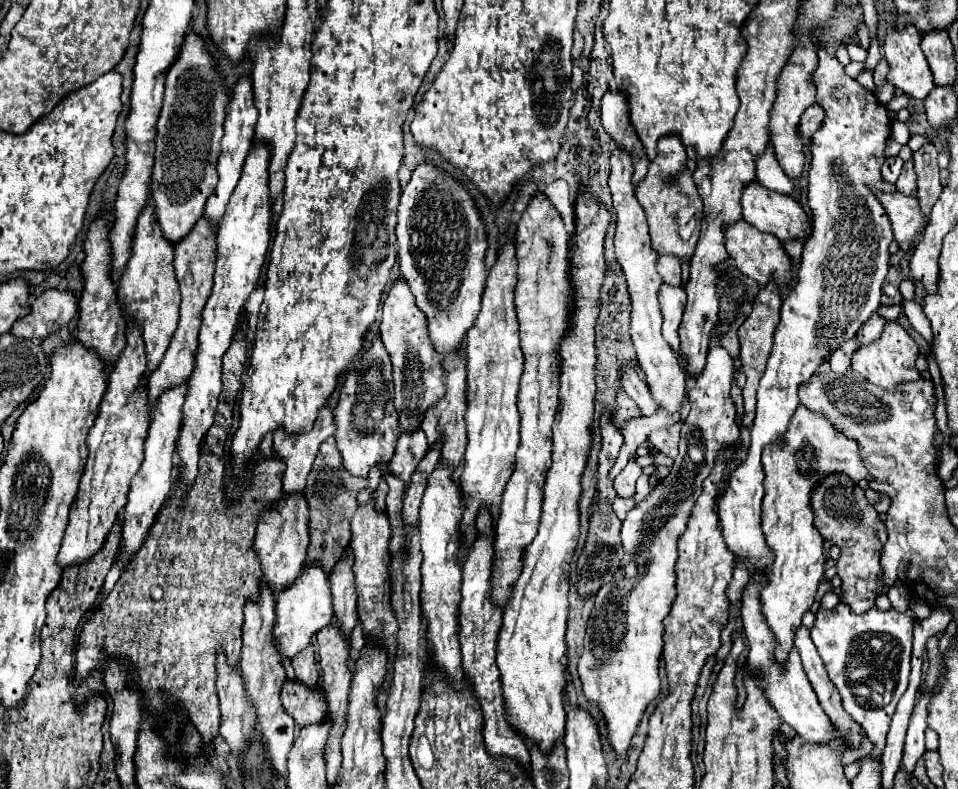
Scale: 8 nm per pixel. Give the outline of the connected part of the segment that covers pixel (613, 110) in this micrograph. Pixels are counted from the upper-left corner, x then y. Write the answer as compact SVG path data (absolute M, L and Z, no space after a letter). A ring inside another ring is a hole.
M606 91L602 97L602 127L612 135L616 145L620 145L624 151L632 155L634 161L634 187L644 179L644 173L650 165L644 145L640 145L640 139L636 137L636 131L632 129L630 117L628 117L628 101L624 93L620 91Z

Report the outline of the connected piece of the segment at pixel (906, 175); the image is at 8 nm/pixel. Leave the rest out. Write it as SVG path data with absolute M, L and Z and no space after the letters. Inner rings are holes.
M906 161L904 167L902 167L902 173L896 181L896 189L904 195L912 195L916 197L918 193L918 187L916 187L916 171L914 171L914 163L912 161Z

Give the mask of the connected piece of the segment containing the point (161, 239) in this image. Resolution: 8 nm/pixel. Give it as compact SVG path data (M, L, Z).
M148 195L148 203L138 215L132 239L132 255L126 263L126 271L122 273L118 281L118 299L126 309L126 317L136 317L136 321L144 329L144 343L146 343L146 355L148 355L148 373L152 373L176 331L178 325L178 307L180 307L180 289L176 285L176 273L174 273L174 245L168 243L168 239L162 235L162 229L154 215L152 195Z

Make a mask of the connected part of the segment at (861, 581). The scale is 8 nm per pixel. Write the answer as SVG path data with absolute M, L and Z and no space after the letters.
M834 473L828 475L812 495L814 525L820 535L842 549L840 559L836 561L838 577L842 579L842 603L850 605L856 613L864 613L874 607L876 595L884 593L880 553L886 541L886 527L880 521L876 509L864 497L864 491L850 481L848 477Z

